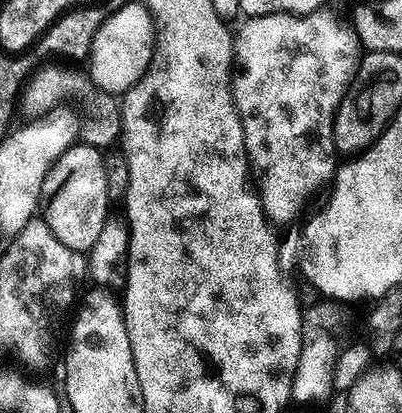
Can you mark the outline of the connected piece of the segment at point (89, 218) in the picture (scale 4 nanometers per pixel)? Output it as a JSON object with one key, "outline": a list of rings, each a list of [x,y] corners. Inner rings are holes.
{"outline":[[[91,143],[71,145],[48,172],[40,192],[42,220],[66,247],[77,253],[85,254],[92,249],[99,232],[110,219],[110,202],[106,191],[106,157],[100,152]]]}

